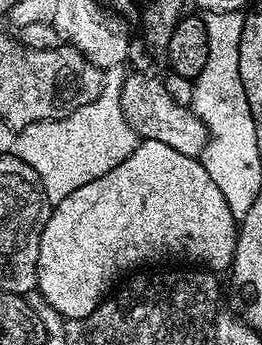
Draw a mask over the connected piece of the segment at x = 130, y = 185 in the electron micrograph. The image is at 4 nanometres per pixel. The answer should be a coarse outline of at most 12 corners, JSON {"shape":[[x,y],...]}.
{"shape":[[141,140],[50,211],[37,288],[87,318],[152,260],[228,269],[198,157]]}

